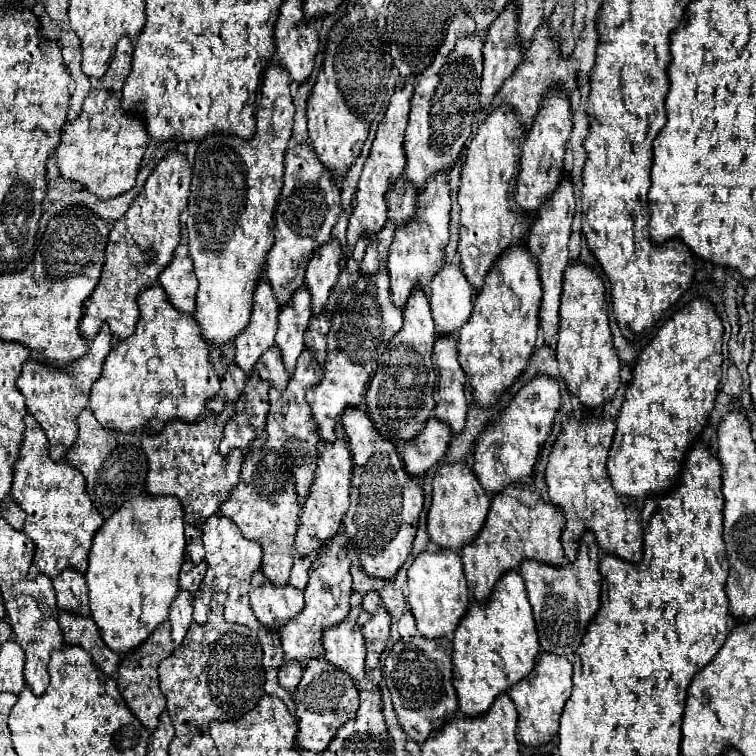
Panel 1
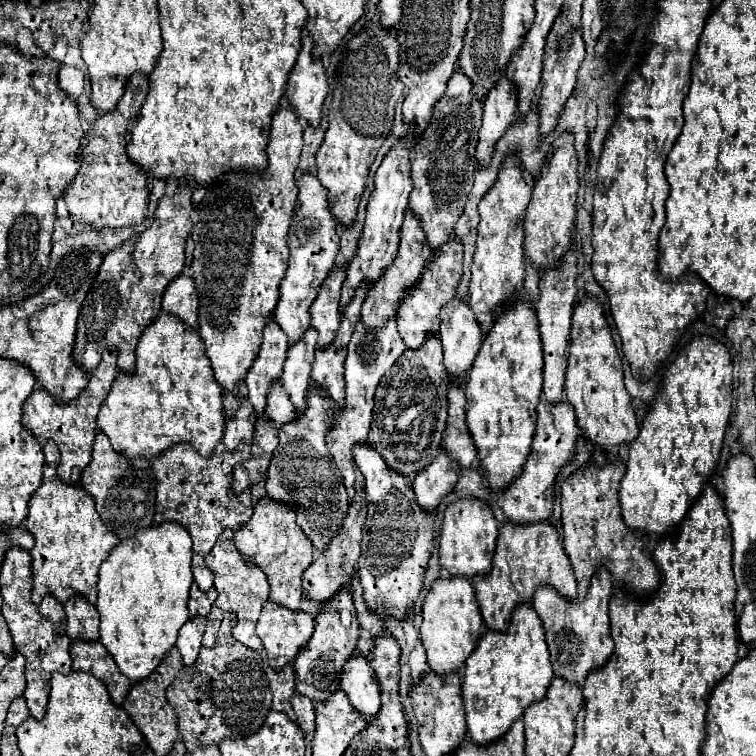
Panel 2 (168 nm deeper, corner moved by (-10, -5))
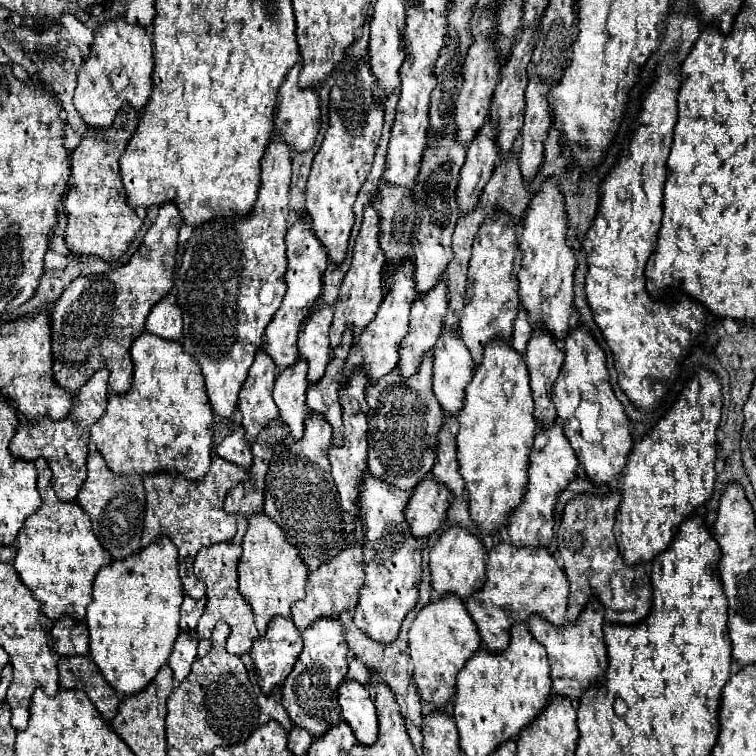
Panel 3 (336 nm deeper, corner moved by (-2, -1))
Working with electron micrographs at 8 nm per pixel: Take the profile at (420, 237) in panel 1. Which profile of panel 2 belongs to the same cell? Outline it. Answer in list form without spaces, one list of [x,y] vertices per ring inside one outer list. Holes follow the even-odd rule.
[[[454,238],[450,240],[448,244],[444,244],[430,260],[430,264],[426,266],[422,278],[418,280],[416,288],[412,288],[410,296],[404,298],[402,306],[398,308],[398,318],[396,318],[396,324],[398,324],[398,332],[406,344],[408,350],[418,350],[422,348],[422,344],[438,334],[438,314],[440,314],[440,308],[444,304],[448,304],[454,296],[456,296],[456,286],[458,286],[458,280],[462,276],[462,244]]]

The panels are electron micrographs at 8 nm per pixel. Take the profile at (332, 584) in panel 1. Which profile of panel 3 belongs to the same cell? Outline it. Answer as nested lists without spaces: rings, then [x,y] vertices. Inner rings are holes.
[[[324,616],[316,620],[308,630],[304,630],[302,638],[304,650],[282,684],[282,704],[294,724],[306,728],[314,738],[318,738],[328,728],[330,722],[340,720],[336,690],[348,672],[346,628],[342,626],[340,618]]]

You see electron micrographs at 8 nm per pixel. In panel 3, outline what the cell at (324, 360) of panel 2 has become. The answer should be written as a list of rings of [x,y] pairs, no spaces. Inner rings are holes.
[[[348,326],[342,336],[342,342],[332,352],[332,358],[326,366],[324,376],[318,382],[310,384],[306,390],[308,408],[314,412],[322,412],[326,416],[326,420],[332,424],[332,430],[334,430],[332,444],[342,444],[342,436],[344,436],[342,408],[338,402],[338,384],[340,384],[342,368],[344,368],[352,342],[354,342],[354,330]]]

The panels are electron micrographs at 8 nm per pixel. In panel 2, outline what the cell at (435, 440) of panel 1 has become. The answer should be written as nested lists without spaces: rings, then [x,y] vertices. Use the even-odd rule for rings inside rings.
[[[440,448],[436,460],[424,472],[420,472],[412,484],[420,508],[424,508],[430,514],[436,512],[440,500],[452,492],[458,476],[458,464],[448,458],[448,452],[444,452],[444,448]]]

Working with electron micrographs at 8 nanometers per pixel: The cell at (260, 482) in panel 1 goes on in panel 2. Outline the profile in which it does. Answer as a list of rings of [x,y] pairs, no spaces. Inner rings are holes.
[[[262,498],[254,506],[254,514],[246,526],[242,526],[236,534],[236,548],[244,556],[246,562],[252,562],[260,570],[264,570],[268,584],[270,584],[270,602],[298,610],[302,598],[302,574],[312,564],[314,546],[310,538],[298,528],[294,522],[294,510],[286,504],[278,504],[270,498]]]

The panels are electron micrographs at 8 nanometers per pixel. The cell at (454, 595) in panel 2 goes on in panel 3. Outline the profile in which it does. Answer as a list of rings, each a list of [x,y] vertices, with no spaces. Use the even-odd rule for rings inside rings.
[[[444,594],[438,600],[426,604],[418,612],[408,632],[408,652],[414,664],[412,678],[418,684],[418,692],[422,700],[432,702],[430,706],[434,706],[426,710],[436,710],[446,706],[446,702],[454,694],[458,670],[466,664],[468,658],[474,656],[478,648],[480,648],[478,628],[458,596]]]

